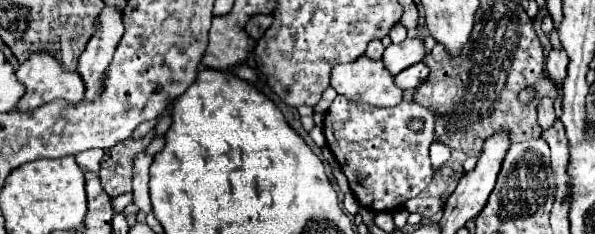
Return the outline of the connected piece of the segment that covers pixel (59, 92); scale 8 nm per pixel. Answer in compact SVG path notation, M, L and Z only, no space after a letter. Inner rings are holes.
M45 52L31 54L31 58L27 58L27 62L19 66L17 78L27 86L27 92L19 100L17 110L33 110L55 98L79 102L85 94L83 78L79 76L79 72L63 70L61 64ZM43 60L47 60L47 64L53 64L55 68L43 68Z

